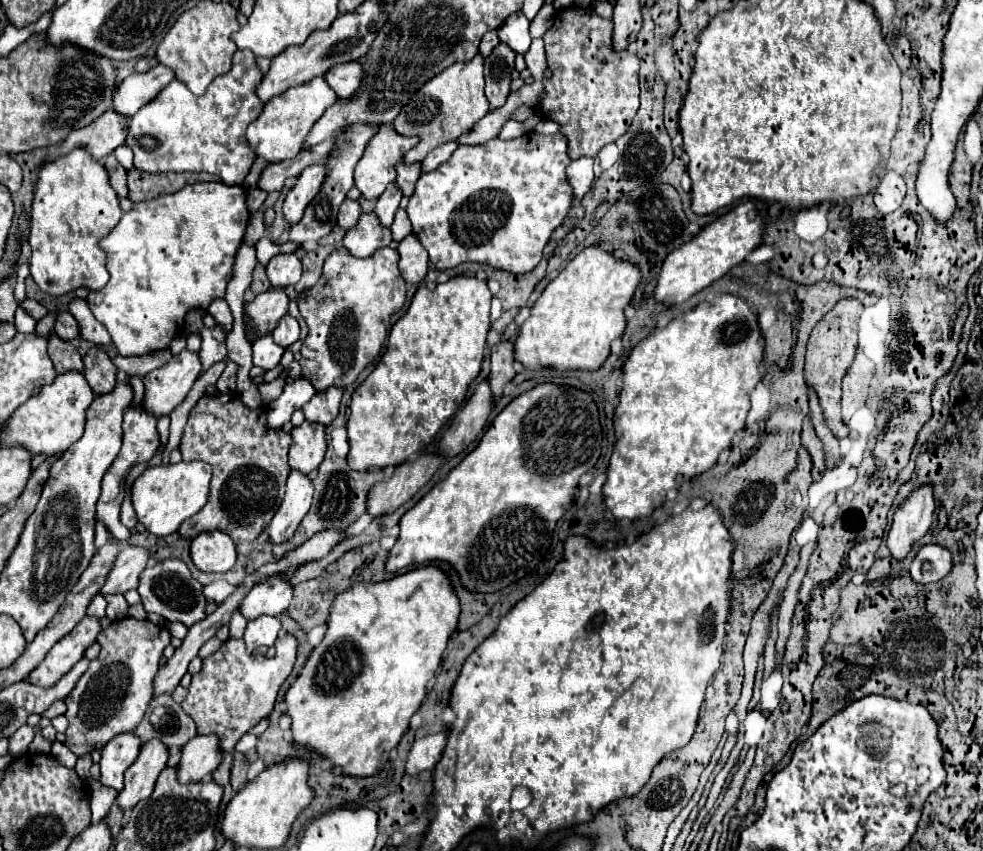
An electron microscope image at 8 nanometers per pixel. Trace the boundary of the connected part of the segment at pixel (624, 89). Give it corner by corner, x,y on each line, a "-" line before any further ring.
572,6
560,10
554,18
552,30
544,34
546,58
550,78
544,78
544,96
538,102
538,112
550,120
562,124
560,132
568,138
568,154
572,160
590,156
594,158
606,144
616,142
630,128
638,112
638,58
628,50
614,50
612,46
612,22
600,18
592,6

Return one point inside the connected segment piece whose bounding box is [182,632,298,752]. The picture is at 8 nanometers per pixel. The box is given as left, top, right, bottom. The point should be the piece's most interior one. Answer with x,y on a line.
234,690

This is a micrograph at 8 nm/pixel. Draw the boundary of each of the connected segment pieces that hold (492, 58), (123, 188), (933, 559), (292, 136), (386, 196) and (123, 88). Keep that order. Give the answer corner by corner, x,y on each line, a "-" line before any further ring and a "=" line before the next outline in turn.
504,42
498,44
498,48
486,58
484,76
486,76
486,98
490,102
490,110
500,108
506,102
514,72
514,60
516,52
508,48
=
108,156
108,160
106,160
104,166
106,166
108,174
110,174
110,184
112,184
112,188
116,190
118,198
128,198
128,186
126,186
126,176
128,176
128,172
116,162
114,156
=
926,544
916,554
910,574
918,584
930,584
942,580
952,568
952,556
946,548
938,544
=
316,76
306,84
292,86
286,92
270,98
262,110
262,116
256,118
246,132
248,144
254,148
256,154
262,156
268,162
280,162
296,156
302,148
304,136
310,132
314,122
326,112
328,106
332,106
338,100
336,92
328,86
324,76
=
390,184
390,186
384,190
384,194
378,198
378,202
376,202
376,208
374,208
376,216
378,216
384,224
390,226
390,224
394,222
394,212
398,210
400,200
402,200
402,192
400,192
398,184
=
158,64
144,74
138,74
138,72
130,74
116,88
114,110
124,116
136,114
142,106
154,100
160,94
160,90
168,86
174,78
176,74
172,72
172,68
166,68
164,64

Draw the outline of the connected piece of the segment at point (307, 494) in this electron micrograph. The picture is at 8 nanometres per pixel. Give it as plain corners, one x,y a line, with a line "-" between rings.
292,470
288,476
288,484
286,484
286,496
266,530
272,542
280,544
292,538
298,524
310,510
312,496
314,496
314,484
310,476
298,470

